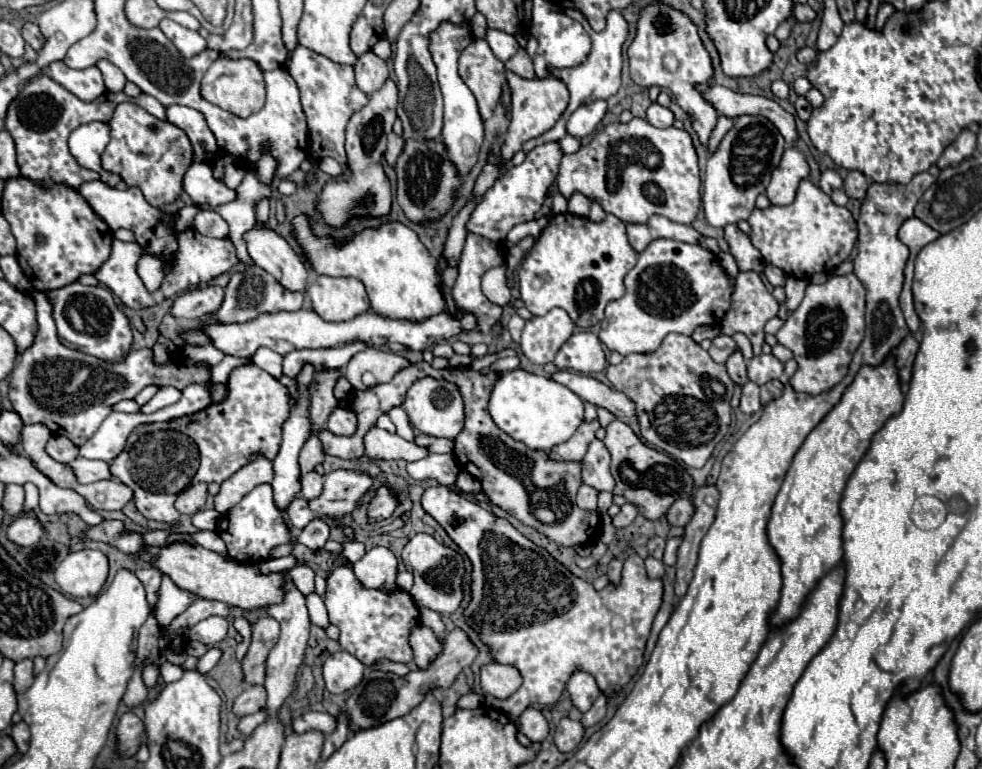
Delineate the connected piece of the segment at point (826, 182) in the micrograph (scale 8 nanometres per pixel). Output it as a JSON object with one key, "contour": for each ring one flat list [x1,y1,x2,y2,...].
{"contour":[[833,169,823,171,823,175,821,175,821,189,827,195,831,195,835,189,841,189,841,187,843,187,843,177,837,171,833,171]]}

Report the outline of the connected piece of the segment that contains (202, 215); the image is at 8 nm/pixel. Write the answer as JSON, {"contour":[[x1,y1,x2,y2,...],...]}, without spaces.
{"contour":[[213,209,199,211,193,225,195,225,195,229,201,235,217,237,217,239,225,239,227,237,227,223,225,223,225,219,217,211,213,211]]}

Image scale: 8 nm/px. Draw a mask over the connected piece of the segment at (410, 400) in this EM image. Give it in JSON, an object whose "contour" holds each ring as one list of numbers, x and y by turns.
{"contour":[[433,377,415,381,407,391,403,409,407,411,411,425,425,435,455,439,457,433,463,429,463,401,459,389,449,381,437,381]]}

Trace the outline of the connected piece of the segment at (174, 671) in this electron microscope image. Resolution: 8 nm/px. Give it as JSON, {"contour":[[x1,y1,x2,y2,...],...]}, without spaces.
{"contour":[[169,661,161,663,161,681,163,683,173,683,179,677,183,677,183,673,185,673,185,669,181,665,175,665,175,663,169,663]]}

